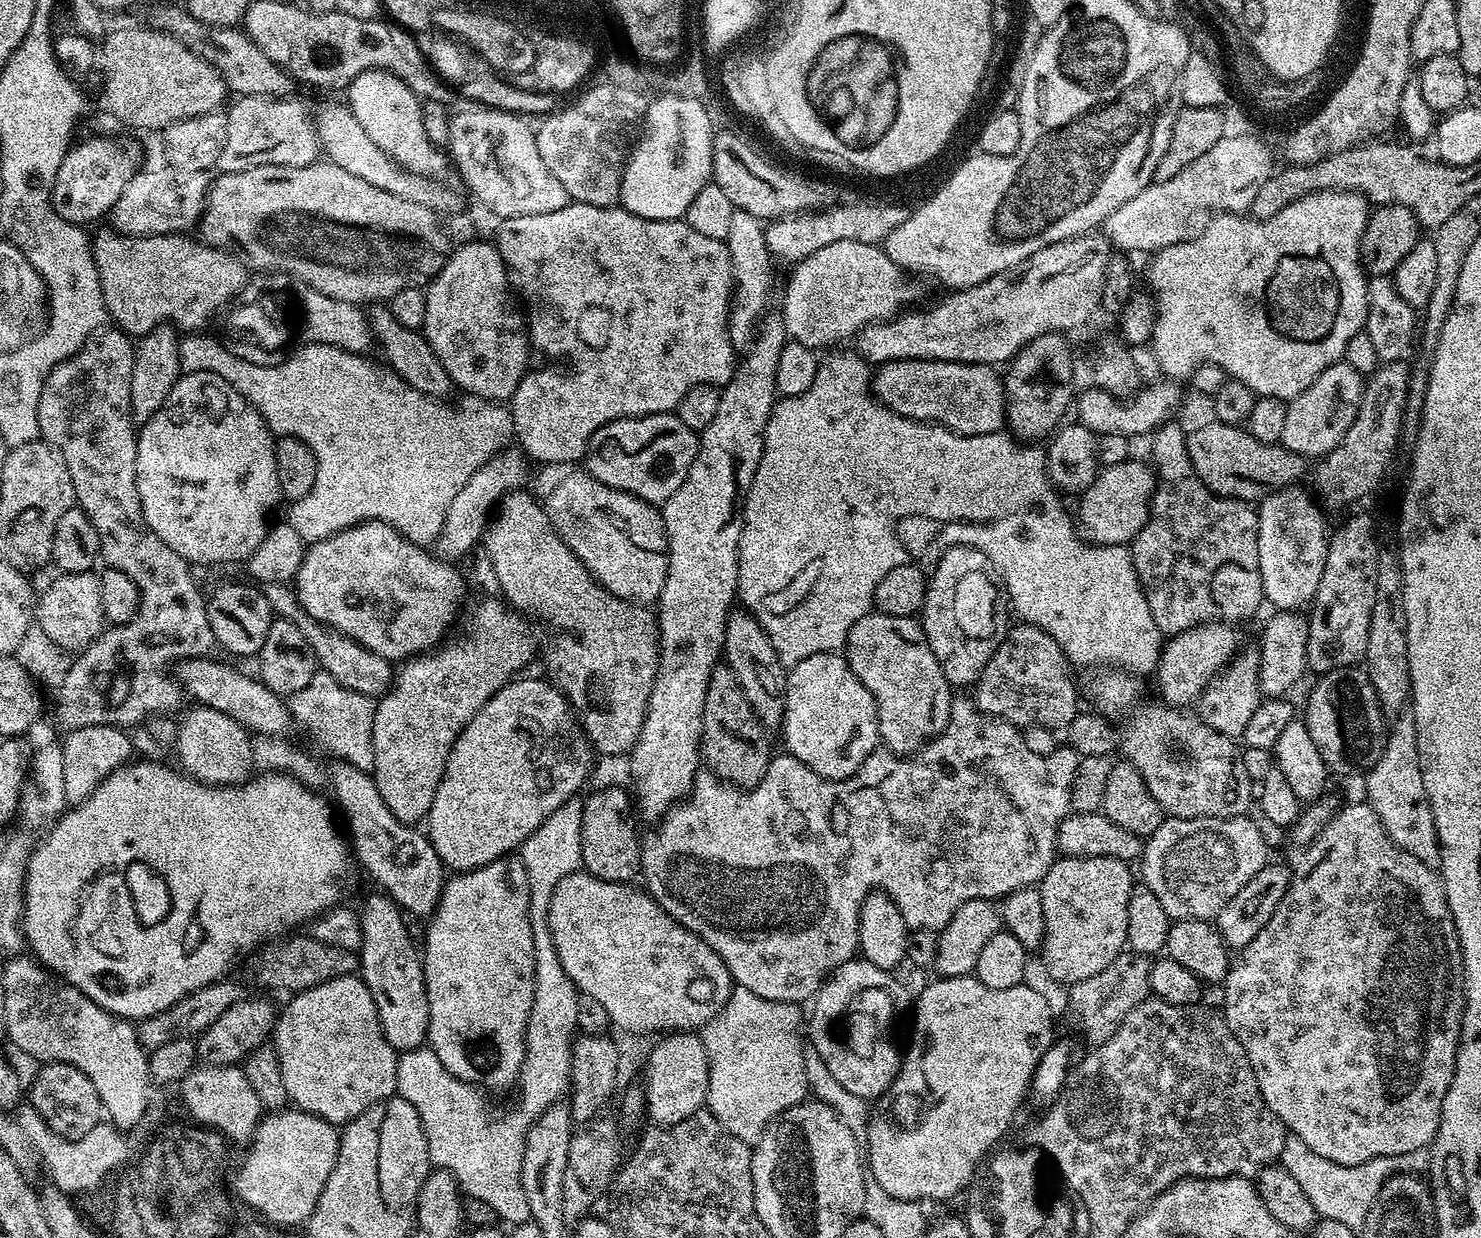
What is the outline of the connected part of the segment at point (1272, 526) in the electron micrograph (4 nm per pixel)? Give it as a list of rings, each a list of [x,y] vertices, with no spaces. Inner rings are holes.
[[[1300,486],[1272,492],[1259,503],[1259,574],[1265,601],[1272,604],[1273,609],[1301,611],[1315,600],[1328,553],[1328,529],[1323,514],[1323,509],[1309,491],[1300,489]]]

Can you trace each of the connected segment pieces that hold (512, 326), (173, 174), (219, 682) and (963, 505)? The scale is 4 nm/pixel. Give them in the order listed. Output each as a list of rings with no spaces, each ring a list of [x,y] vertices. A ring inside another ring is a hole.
[[[480,243],[459,245],[449,255],[444,269],[427,285],[426,322],[422,332],[427,336],[428,345],[448,371],[448,376],[457,389],[465,388],[468,391],[465,393],[472,398],[508,402],[511,401],[512,395],[516,393],[522,378],[530,368],[528,365],[530,341],[526,316],[514,299],[514,293],[508,282],[508,269],[505,268],[495,243]]]
[[[159,166],[153,172],[141,170],[126,182],[126,190],[122,190],[122,198],[110,213],[111,227],[126,236],[171,236],[184,234],[197,227],[199,218],[204,212],[204,200],[208,197],[209,177],[202,172],[187,172],[167,166]]]
[[[208,656],[183,659],[177,665],[176,680],[185,693],[193,696],[197,705],[213,708],[234,718],[247,728],[249,733],[261,732],[264,736],[280,736],[288,727],[293,727],[291,712],[282,703],[281,697],[262,683],[255,675],[247,676],[228,664],[219,664]]]
[[[844,350],[833,351],[828,354],[833,356],[823,357],[819,361],[814,384],[805,393],[777,399],[764,431],[764,449],[758,462],[758,470],[754,474],[754,482],[742,496],[744,525],[740,531],[740,577],[736,583],[738,600],[766,630],[781,665],[791,666],[802,662],[802,658],[810,658],[810,654],[843,649],[848,643],[850,626],[854,626],[858,618],[873,611],[874,590],[878,582],[882,582],[882,578],[890,574],[890,570],[895,570],[897,566],[924,562],[920,560],[935,562],[944,555],[947,548],[967,546],[987,554],[988,561],[1006,593],[1011,611],[1015,615],[1017,612],[1023,623],[1046,630],[1046,634],[1050,634],[1050,638],[1058,642],[1058,646],[1073,665],[1100,664],[1096,666],[1115,666],[1137,674],[1155,673],[1162,655],[1162,637],[1158,626],[1154,626],[1154,614],[1150,614],[1146,594],[1138,582],[1138,574],[1132,561],[1132,549],[1123,544],[1089,544],[1082,538],[1073,517],[1072,520],[1068,517],[1068,512],[1060,501],[1061,493],[1050,486],[1045,449],[1028,442],[1017,443],[1004,430],[985,436],[962,436],[941,424],[899,416],[873,395],[873,373],[868,361],[863,360],[855,351],[840,351]]]

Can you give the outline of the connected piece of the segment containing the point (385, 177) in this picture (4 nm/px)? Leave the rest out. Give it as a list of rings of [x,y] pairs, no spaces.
[[[347,103],[324,104],[318,108],[315,117],[316,131],[320,137],[320,147],[327,163],[342,166],[354,178],[363,178],[370,186],[378,186],[378,190],[386,190],[390,194],[398,194],[398,198],[406,198],[406,202],[418,202],[418,206],[426,206],[437,214],[456,214],[461,211],[460,196],[451,192],[439,179],[419,176],[406,170],[398,162],[394,162],[371,140],[370,134],[362,130],[362,122],[354,118],[352,109]]]

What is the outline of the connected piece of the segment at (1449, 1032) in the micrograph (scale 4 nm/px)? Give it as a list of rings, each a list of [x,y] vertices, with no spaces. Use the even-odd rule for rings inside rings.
[[[1367,802],[1348,804],[1346,806],[1344,804],[1343,807],[1333,814],[1332,820],[1325,825],[1315,840],[1307,846],[1304,853],[1306,853],[1305,856],[1300,860],[1301,868],[1297,872],[1295,869],[1291,873],[1286,894],[1282,898],[1282,902],[1278,902],[1278,910],[1274,910],[1274,914],[1270,914],[1270,922],[1266,922],[1266,926],[1262,926],[1262,930],[1258,930],[1256,937],[1245,948],[1239,949],[1237,956],[1240,957],[1237,960],[1235,957],[1231,961],[1228,974],[1222,981],[1222,989],[1224,988],[1222,1015],[1224,1021],[1230,1026],[1234,1038],[1238,1038],[1238,1042],[1242,1042],[1242,1046],[1250,1058],[1250,1066],[1258,1078],[1258,1090],[1262,1094],[1266,1106],[1270,1106],[1270,1110],[1274,1110],[1274,1114],[1278,1114],[1278,1118],[1284,1123],[1284,1127],[1288,1129],[1289,1133],[1298,1137],[1302,1142],[1306,1142],[1306,1146],[1310,1146],[1310,1150],[1314,1150],[1314,1154],[1321,1155],[1322,1158],[1329,1159],[1330,1162],[1338,1163],[1342,1166],[1358,1166],[1359,1163],[1368,1162],[1374,1158],[1409,1154],[1412,1150],[1417,1150],[1418,1147],[1431,1145],[1432,1140],[1436,1136],[1436,1131],[1440,1125],[1440,1115],[1442,1114],[1442,1098],[1446,1098],[1446,1090],[1450,1090],[1450,1078],[1454,1078],[1456,1051],[1460,1041],[1460,1023],[1464,1017],[1464,951],[1460,949],[1458,930],[1448,905],[1448,899],[1444,893],[1444,882],[1441,880],[1437,869],[1418,862],[1418,858],[1414,858],[1414,854],[1406,854],[1406,850],[1399,848],[1389,838],[1382,826],[1382,822],[1378,818],[1378,814],[1374,814],[1371,804]]]

